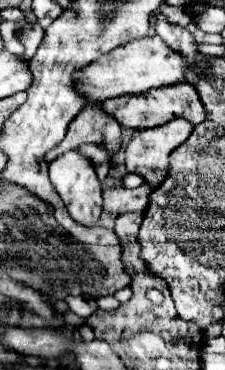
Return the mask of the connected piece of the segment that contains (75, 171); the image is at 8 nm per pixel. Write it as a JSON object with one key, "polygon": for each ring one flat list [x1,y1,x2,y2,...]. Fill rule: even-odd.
{"polygon":[[68,151,62,157,58,157,56,161,50,163,50,181,56,189,56,193,60,195,60,199,64,201,70,217,84,225,84,227,92,227,98,223,100,213,102,213,102,187,100,181,94,173,94,167,82,159,82,155,78,155,76,151]]}

